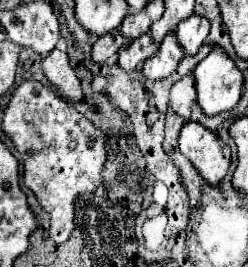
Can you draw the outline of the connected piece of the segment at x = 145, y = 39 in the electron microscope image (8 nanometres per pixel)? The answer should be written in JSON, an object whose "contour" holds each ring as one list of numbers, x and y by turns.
{"contour":[[141,35,133,43,129,43,129,47,119,51,117,63,121,65,123,71,135,71,141,63,145,63,145,59,151,59,155,53,157,53,157,45,151,43,151,37]]}

